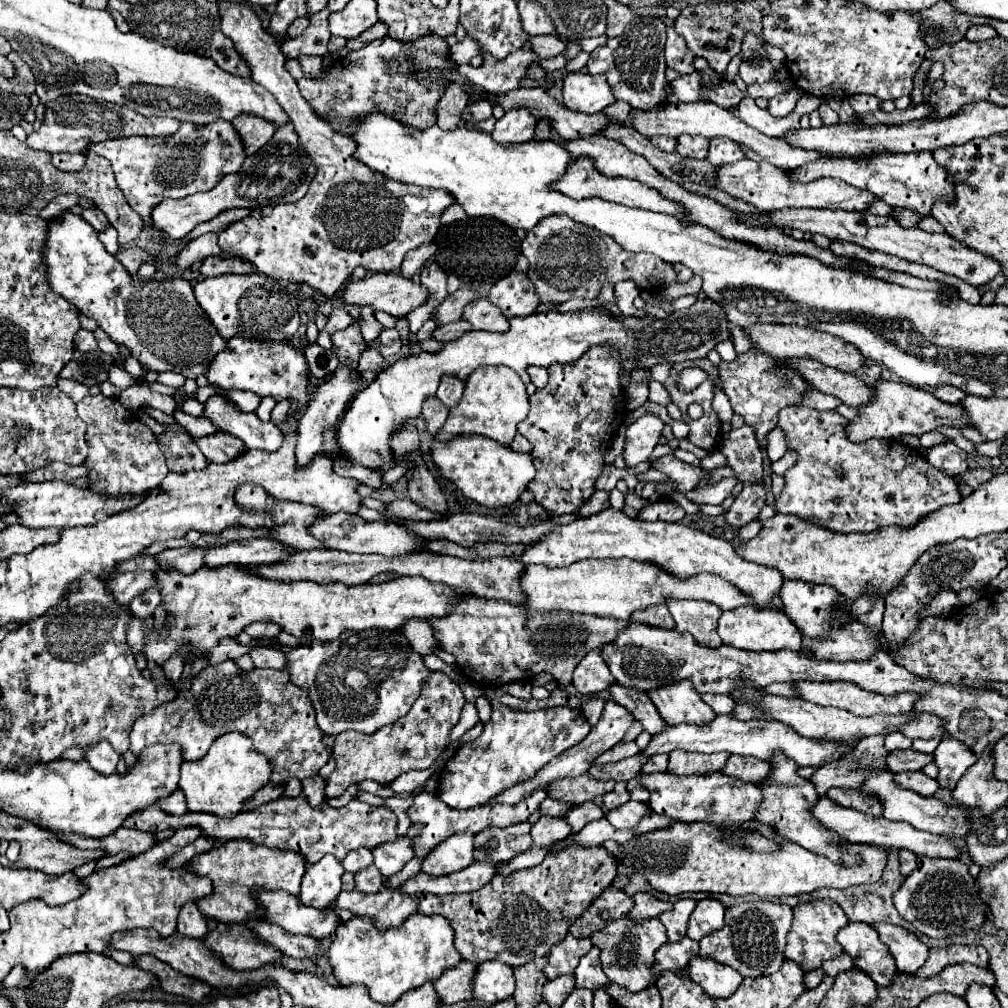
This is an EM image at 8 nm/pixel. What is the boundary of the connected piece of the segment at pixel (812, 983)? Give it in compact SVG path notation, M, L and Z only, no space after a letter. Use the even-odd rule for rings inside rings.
M822 968L816 969L811 972L805 973L804 984L808 990L816 988L824 976L824 971Z

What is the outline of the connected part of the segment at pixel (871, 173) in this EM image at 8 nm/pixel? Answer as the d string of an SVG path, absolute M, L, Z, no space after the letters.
M920 151L920 153L878 153L872 155L870 161L860 163L854 161L854 157L840 157L840 159L818 159L814 163L808 163L796 171L790 173L794 181L814 181L820 177L834 177L842 179L858 189L868 189L874 195L878 195L882 201L886 201L892 207L912 209L914 213L920 213L920 217L932 215L932 205L936 201L952 203L956 199L952 175L936 165L932 153Z

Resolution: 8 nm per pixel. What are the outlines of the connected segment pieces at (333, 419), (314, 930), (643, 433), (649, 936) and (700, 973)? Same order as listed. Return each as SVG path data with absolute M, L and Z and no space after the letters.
M340 365L334 373L334 377L330 381L326 381L324 385L320 385L314 391L314 397L308 405L308 409L304 411L304 415L298 421L298 443L296 443L296 461L300 461L300 465L308 465L308 461L312 461L312 457L316 457L316 453L320 453L320 445L322 445L322 431L328 425L336 425L340 413L346 409L348 401L352 399L354 391L358 387L358 373L350 371L346 365Z
M258 891L258 901L264 901L266 919L280 925L288 933L294 935L308 935L308 937L328 937L336 925L340 923L340 917L334 909L312 909L306 905L300 905L300 899L284 893L284 891Z
M644 413L638 421L634 421L626 429L626 447L624 457L628 467L636 467L638 463L646 461L654 451L656 443L660 441L664 421L654 413Z
M624 915L616 921L608 921L608 925L602 931L594 933L590 939L602 951L600 963L602 963L602 969L612 983L626 987L632 993L644 991L656 983L656 977L652 973L654 953L668 941L666 929L658 917L644 919L644 921L632 921L628 915Z
M694 957L688 967L692 981L700 985L708 997L730 997L742 983L740 973L710 959Z

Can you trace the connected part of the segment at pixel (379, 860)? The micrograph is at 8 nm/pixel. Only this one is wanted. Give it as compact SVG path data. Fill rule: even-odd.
M400 837L400 841L394 841L388 845L378 845L372 853L374 853L374 865L386 877L392 877L394 873L398 873L414 857L412 843L408 841L408 837Z

